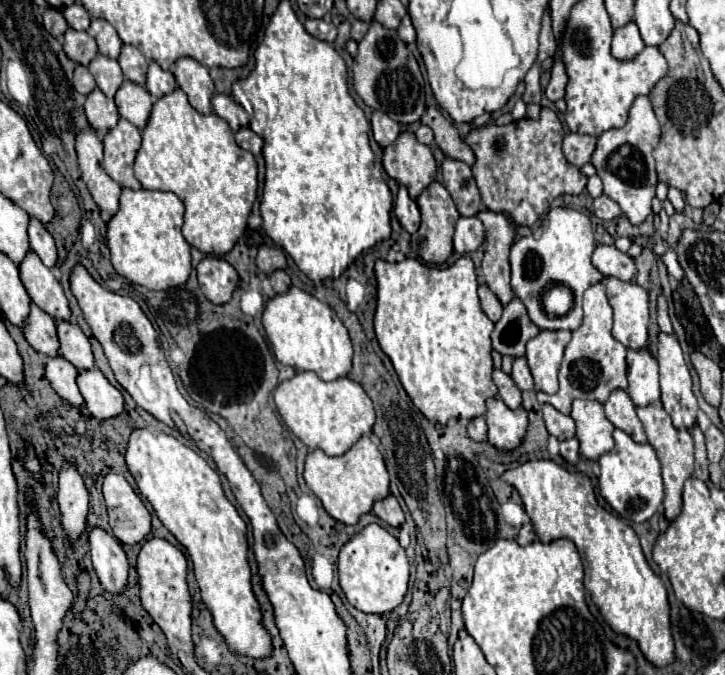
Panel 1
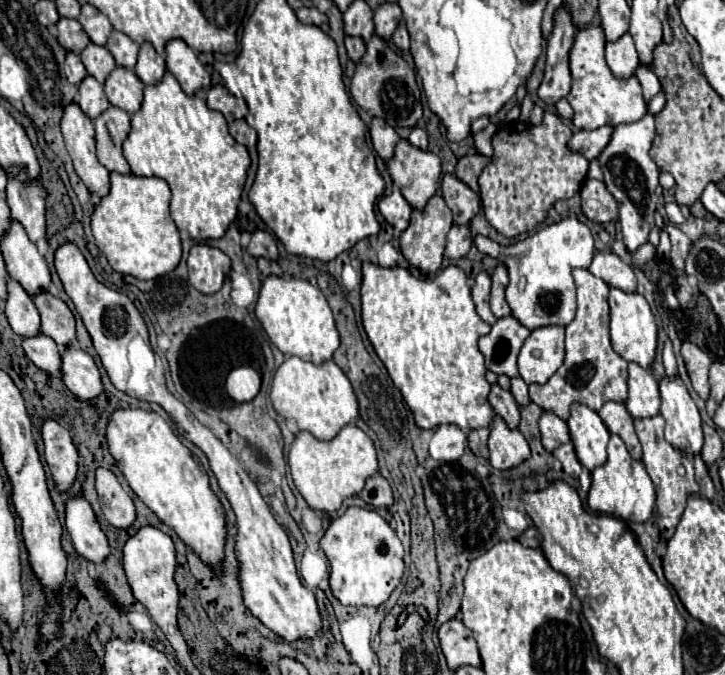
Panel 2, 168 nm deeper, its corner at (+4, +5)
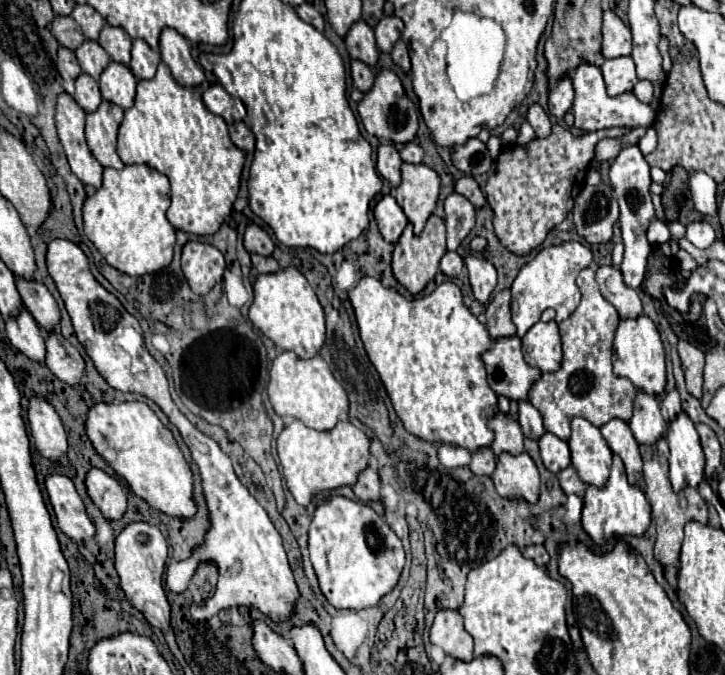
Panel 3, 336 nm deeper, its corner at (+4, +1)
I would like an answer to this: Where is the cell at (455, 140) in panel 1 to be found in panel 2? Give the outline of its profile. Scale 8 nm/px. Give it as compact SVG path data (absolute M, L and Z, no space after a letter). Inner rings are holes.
M466 155L466 157L462 157L458 161L454 175L462 183L466 183L472 191L478 191L478 175L482 173L482 169L484 169L486 163L488 163L488 159L482 157L482 155Z

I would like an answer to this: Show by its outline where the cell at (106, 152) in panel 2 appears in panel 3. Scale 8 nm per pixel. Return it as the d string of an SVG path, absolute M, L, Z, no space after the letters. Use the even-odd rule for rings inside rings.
M104 101L94 113L86 115L86 139L92 155L102 167L122 169L124 163L116 153L116 135L124 119L124 109Z

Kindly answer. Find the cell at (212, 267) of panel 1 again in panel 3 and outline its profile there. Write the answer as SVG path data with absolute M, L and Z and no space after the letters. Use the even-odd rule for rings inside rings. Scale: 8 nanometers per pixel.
M188 241L182 249L182 271L196 295L208 295L210 289L222 281L226 269L224 255L200 241Z

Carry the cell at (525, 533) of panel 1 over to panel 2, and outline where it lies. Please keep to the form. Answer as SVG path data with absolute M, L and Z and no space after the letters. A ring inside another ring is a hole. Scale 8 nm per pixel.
M534 527L526 529L526 531L518 537L518 541L520 541L524 547L532 547L532 549L538 549L538 547L540 547L540 535L538 535L538 531L536 531Z

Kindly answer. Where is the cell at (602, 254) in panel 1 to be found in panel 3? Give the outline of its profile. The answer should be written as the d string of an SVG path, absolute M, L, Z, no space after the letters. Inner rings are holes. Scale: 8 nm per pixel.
M614 265L598 267L596 269L596 283L600 285L602 295L618 309L622 319L642 313L642 303L640 303L638 291L624 283L618 267L614 267Z

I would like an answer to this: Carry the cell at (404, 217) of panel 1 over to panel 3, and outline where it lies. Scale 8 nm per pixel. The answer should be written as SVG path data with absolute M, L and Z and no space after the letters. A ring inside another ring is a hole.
M384 195L376 207L374 207L374 219L378 223L378 229L382 237L390 243L396 243L408 225L408 217L404 215L402 207L396 203L392 195Z

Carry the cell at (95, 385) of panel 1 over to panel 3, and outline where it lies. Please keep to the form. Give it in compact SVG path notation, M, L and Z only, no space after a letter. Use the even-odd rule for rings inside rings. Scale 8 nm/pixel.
M52 331L46 337L46 367L66 385L78 385L86 375L86 361L78 349L68 343L60 331Z

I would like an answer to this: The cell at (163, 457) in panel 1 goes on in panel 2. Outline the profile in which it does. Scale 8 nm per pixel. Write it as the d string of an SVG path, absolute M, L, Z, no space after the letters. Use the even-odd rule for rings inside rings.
M116 409L108 417L106 441L110 455L124 473L132 491L164 521L194 553L210 567L220 571L224 557L224 509L212 493L208 475L200 461L182 445L172 427L154 411Z

